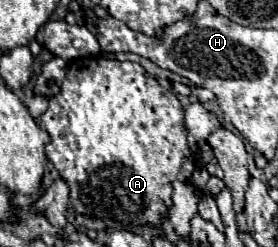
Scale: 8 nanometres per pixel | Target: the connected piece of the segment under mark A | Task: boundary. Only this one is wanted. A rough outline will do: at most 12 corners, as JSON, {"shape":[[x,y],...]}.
{"shape":[[142,65],[68,67],[40,123],[92,219],[162,227],[196,163]]}

